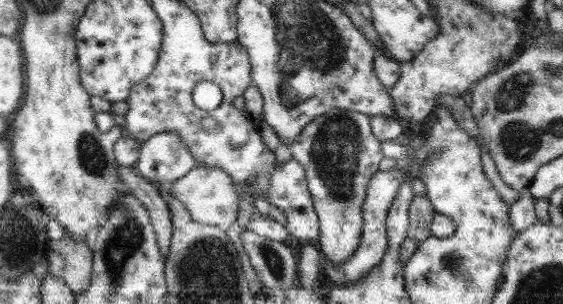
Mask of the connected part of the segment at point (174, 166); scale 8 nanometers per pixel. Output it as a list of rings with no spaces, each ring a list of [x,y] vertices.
[[[157,133],[150,136],[140,146],[140,157],[133,165],[137,173],[147,181],[171,184],[185,177],[195,166],[193,155],[177,133]]]

